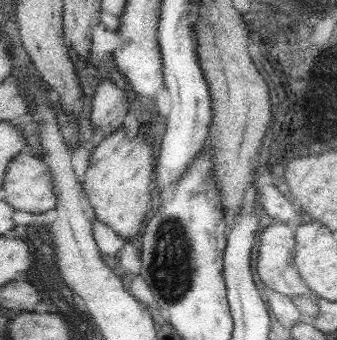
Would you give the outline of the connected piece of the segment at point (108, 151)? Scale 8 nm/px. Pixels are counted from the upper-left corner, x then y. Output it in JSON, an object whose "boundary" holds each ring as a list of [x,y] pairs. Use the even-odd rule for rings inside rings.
{"boundary":[[[152,119],[141,121],[138,133],[129,138],[122,126],[103,138],[89,151],[88,167],[82,180],[82,191],[92,215],[118,237],[134,237],[146,217],[154,182],[152,158],[152,134],[146,134],[147,127],[153,126]]]}

